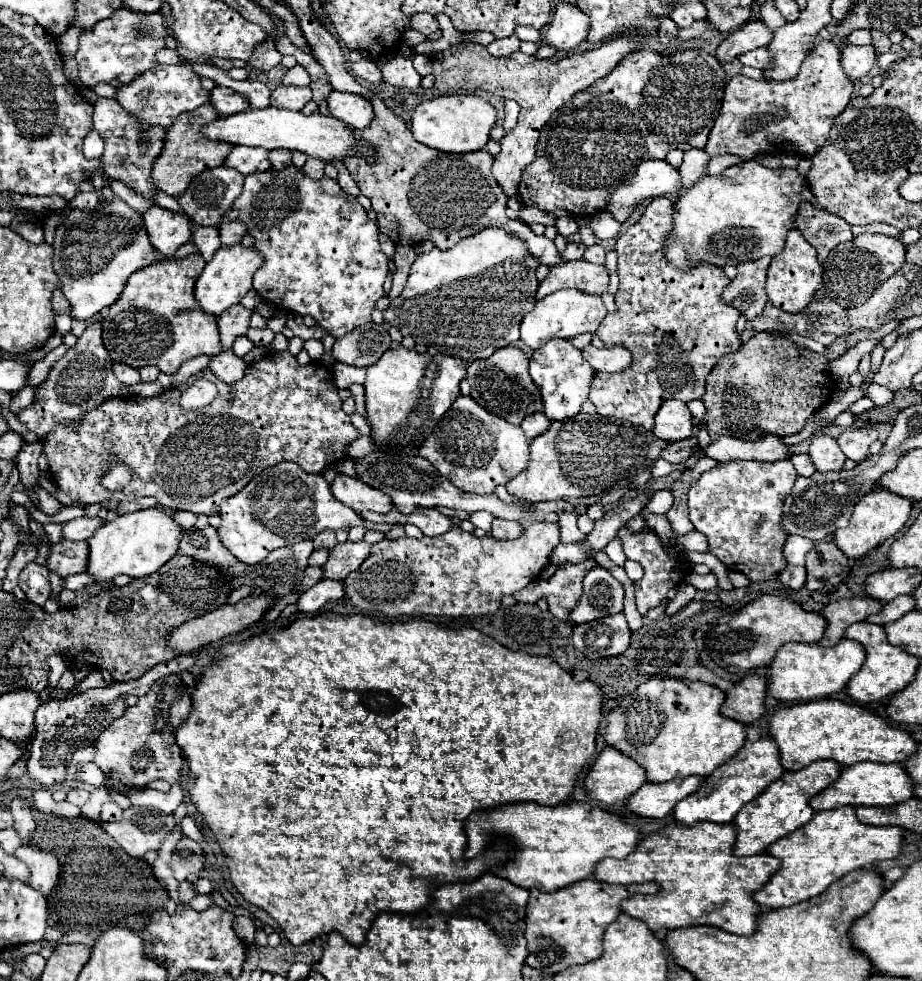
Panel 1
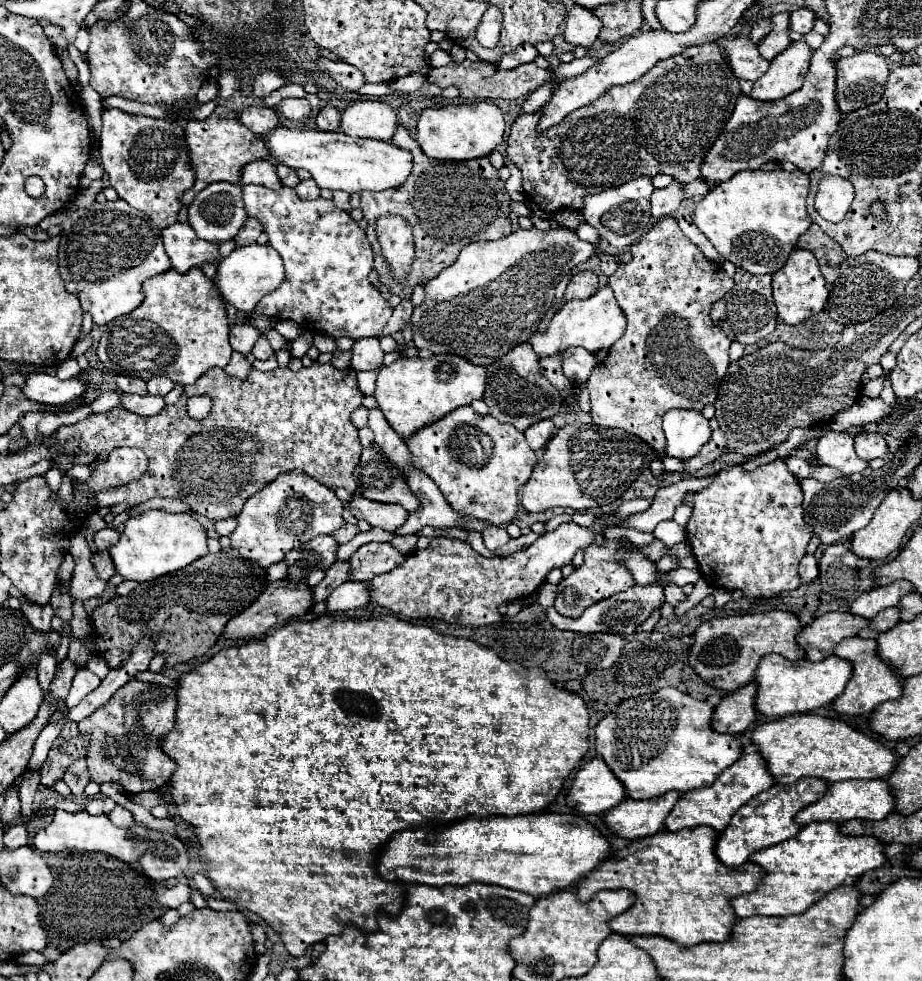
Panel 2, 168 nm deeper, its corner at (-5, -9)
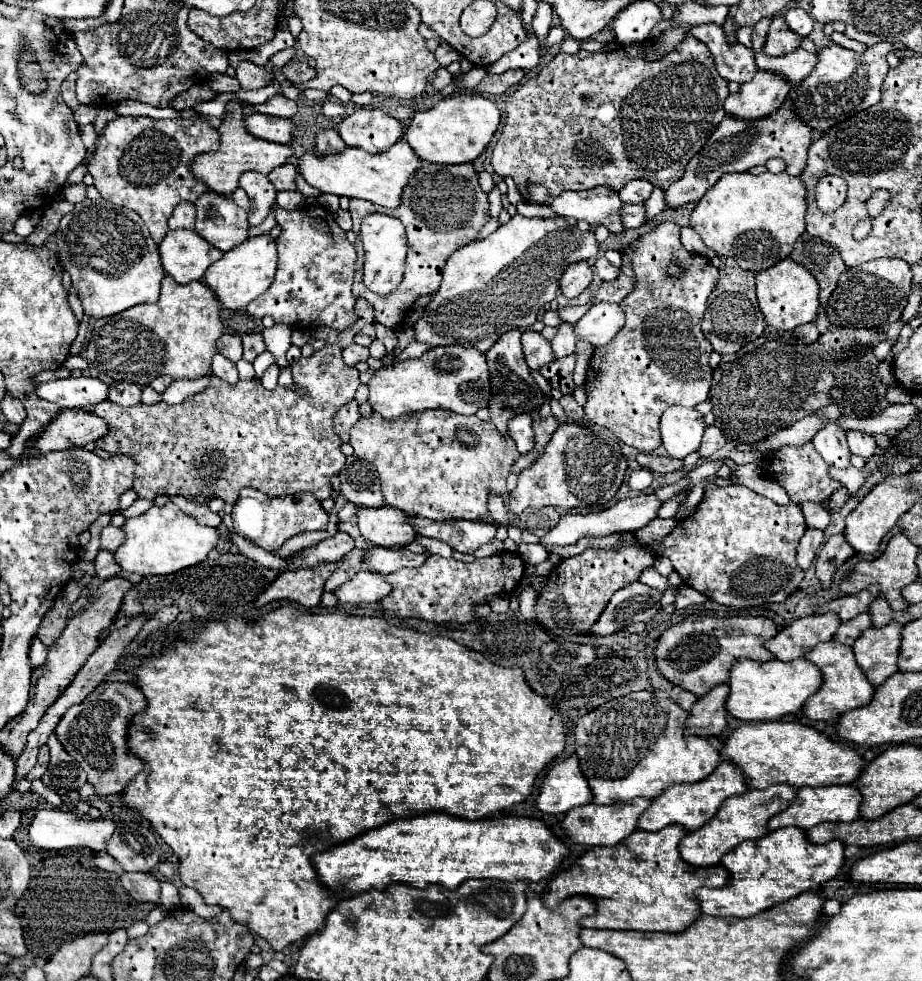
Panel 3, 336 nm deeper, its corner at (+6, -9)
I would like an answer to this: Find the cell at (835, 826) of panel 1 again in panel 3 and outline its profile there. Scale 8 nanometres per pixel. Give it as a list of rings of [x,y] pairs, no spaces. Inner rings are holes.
[[[798,827],[770,831],[762,839],[740,843],[732,853],[722,857],[722,865],[728,867],[732,875],[728,887],[698,889],[694,895],[700,899],[700,909],[706,915],[752,917],[814,889],[814,885],[834,879],[844,865],[844,847],[846,845],[840,839],[816,845],[808,841],[804,831]]]

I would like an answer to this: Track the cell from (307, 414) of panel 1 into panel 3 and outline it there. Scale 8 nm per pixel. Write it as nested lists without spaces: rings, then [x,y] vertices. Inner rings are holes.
[[[326,345],[322,351],[316,351],[312,357],[308,357],[308,359],[306,359],[306,357],[300,357],[296,363],[292,363],[292,377],[294,377],[294,385],[304,387],[304,389],[308,391],[306,397],[300,397],[300,395],[294,393],[292,389],[280,387],[280,385],[278,385],[276,389],[268,391],[268,389],[262,387],[262,381],[256,379],[256,377],[254,377],[254,379],[240,379],[236,385],[228,385],[228,383],[222,381],[220,377],[212,375],[208,387],[204,389],[204,393],[196,393],[194,397],[188,397],[188,399],[182,401],[180,405],[166,405],[164,401],[160,401],[160,403],[156,403],[156,405],[134,405],[134,407],[128,407],[128,409],[126,409],[126,407],[120,407],[120,405],[116,405],[116,403],[112,403],[112,401],[102,401],[102,403],[98,403],[98,405],[94,407],[94,415],[102,417],[102,419],[106,421],[108,433],[96,441],[96,447],[106,449],[106,451],[112,451],[112,453],[126,453],[126,455],[130,455],[130,457],[136,459],[138,465],[136,465],[132,489],[136,491],[136,495],[138,495],[140,499],[154,499],[156,495],[180,495],[180,497],[184,497],[184,499],[188,499],[188,501],[196,501],[196,503],[206,505],[210,499],[216,499],[216,497],[218,497],[218,499],[222,499],[224,503],[234,505],[234,501],[238,499],[238,495],[240,495],[240,491],[242,491],[244,487],[256,487],[256,489],[260,489],[262,493],[272,495],[272,497],[292,495],[292,493],[302,493],[302,491],[312,491],[320,501],[322,501],[322,499],[328,499],[328,497],[334,497],[336,491],[332,489],[332,477],[340,473],[340,469],[342,469],[344,463],[346,463],[346,457],[344,457],[344,453],[342,453],[342,449],[340,449],[342,441],[340,441],[340,437],[336,437],[332,419],[334,419],[334,415],[338,413],[340,407],[348,405],[348,403],[354,399],[354,393],[356,393],[356,389],[358,389],[358,385],[360,385],[360,381],[358,381],[358,369],[344,365],[344,361],[342,361],[342,349],[340,349],[338,345]]]

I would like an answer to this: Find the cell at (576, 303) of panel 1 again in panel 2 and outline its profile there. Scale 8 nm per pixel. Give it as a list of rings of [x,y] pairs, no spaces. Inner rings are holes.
[[[605,285],[589,299],[567,301],[563,309],[551,319],[549,329],[545,333],[537,333],[531,337],[531,345],[539,357],[551,357],[557,351],[577,345],[587,351],[599,351],[599,349],[609,349],[623,333],[625,333],[623,311],[619,309],[611,287]]]

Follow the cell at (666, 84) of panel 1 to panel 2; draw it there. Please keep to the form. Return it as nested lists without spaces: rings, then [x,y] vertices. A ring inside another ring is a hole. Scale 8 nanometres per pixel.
[[[695,45],[685,49],[681,55],[659,61],[655,69],[647,71],[637,81],[611,87],[603,97],[575,113],[569,113],[559,125],[553,125],[543,133],[537,131],[539,111],[521,111],[511,127],[505,157],[523,173],[525,197],[539,203],[547,213],[555,213],[565,207],[579,211],[583,207],[583,195],[617,187],[637,177],[655,177],[657,173],[665,173],[679,183],[691,183],[699,179],[699,167],[719,133],[725,129],[739,93],[739,81],[721,55],[719,45]]]

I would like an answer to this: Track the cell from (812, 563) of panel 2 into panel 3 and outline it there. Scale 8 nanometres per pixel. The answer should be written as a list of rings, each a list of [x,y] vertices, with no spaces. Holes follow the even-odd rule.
[[[808,529],[804,533],[804,537],[800,539],[800,545],[798,545],[798,551],[796,551],[796,563],[802,571],[806,571],[812,565],[812,561],[816,557],[816,551],[820,549],[822,541],[824,541],[822,531],[810,531]]]

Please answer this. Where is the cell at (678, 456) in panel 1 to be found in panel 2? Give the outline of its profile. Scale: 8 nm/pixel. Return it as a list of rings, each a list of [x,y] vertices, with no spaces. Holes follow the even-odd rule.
[[[721,429],[713,431],[711,441],[709,441],[707,445],[703,445],[703,449],[701,449],[695,457],[685,459],[685,471],[693,475],[693,473],[695,473],[697,469],[701,469],[703,465],[717,461],[717,459],[725,453],[725,443],[727,443],[727,437],[723,437],[723,431],[721,431]]]

